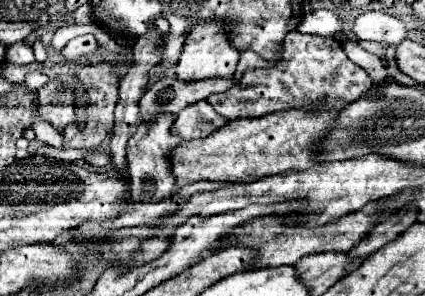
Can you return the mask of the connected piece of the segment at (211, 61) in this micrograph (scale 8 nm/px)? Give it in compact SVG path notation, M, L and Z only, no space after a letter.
M204 21L196 25L194 31L186 37L180 59L176 63L176 77L180 81L202 81L202 79L214 79L214 77L232 79L238 59L240 59L240 53L230 45L222 25L216 21Z

